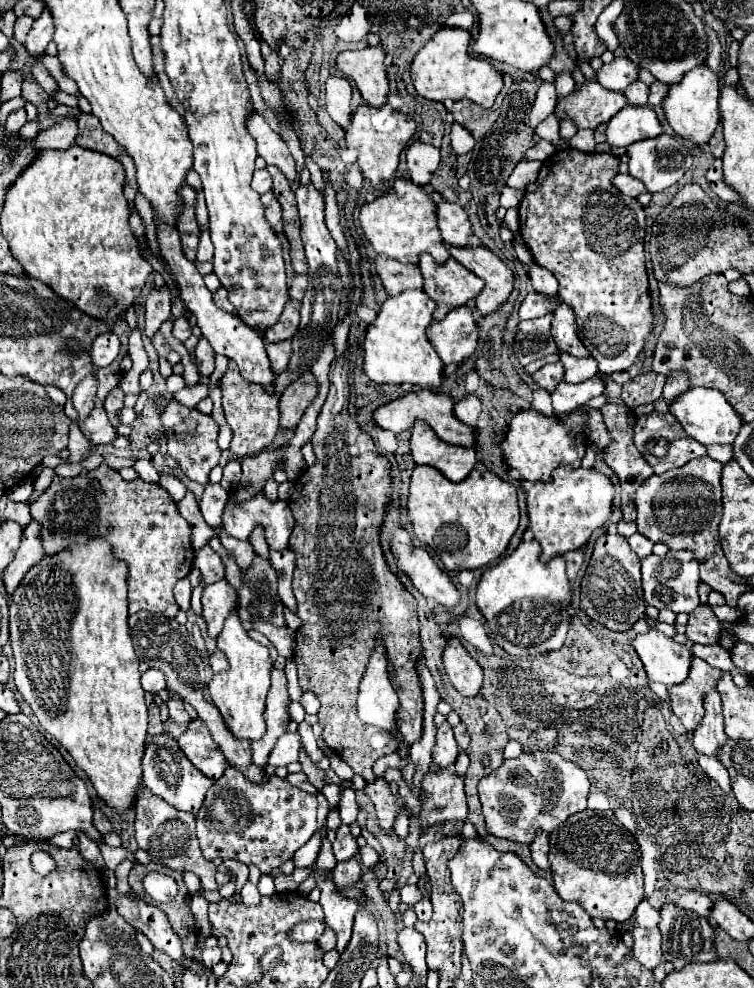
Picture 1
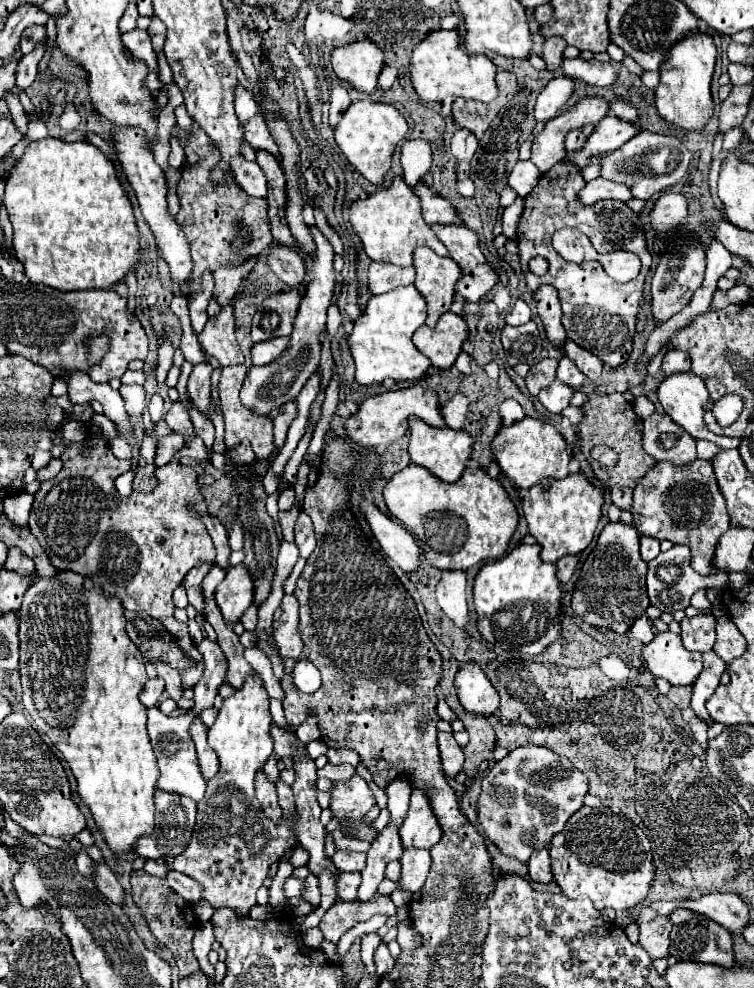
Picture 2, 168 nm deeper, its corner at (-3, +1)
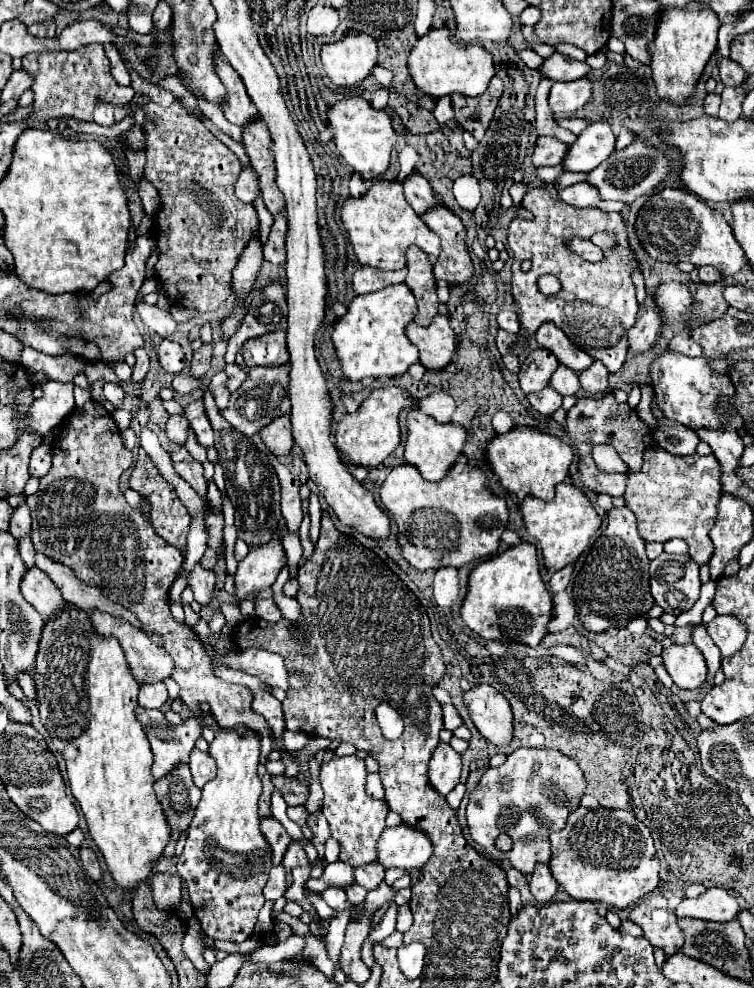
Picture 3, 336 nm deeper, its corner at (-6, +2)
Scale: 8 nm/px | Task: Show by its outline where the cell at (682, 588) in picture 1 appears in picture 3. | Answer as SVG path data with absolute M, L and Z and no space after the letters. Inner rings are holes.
M688 553L658 555L650 563L650 591L666 613L680 615L688 611L700 597L698 563Z

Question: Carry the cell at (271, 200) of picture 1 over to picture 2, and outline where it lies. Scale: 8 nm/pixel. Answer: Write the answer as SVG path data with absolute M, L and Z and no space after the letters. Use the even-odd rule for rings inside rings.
M193 122L191 132L185 132L181 126L173 126L171 136L175 136L183 150L185 150L185 162L181 166L181 180L177 184L177 196L181 202L181 210L175 216L177 224L183 228L189 246L191 246L191 292L201 292L203 272L217 270L221 266L239 266L249 256L261 254L269 244L273 242L269 220L267 220L267 200L265 198L251 198L243 194L243 190L235 184L233 176L227 176L219 182L211 180L211 170L219 164L219 150L215 150L211 138ZM237 226L241 226L243 232L251 236L247 246L241 252L233 252L231 238L237 232Z

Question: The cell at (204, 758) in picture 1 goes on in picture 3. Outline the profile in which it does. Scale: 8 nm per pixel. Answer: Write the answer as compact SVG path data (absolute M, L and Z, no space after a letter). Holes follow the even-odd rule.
M194 749L190 753L190 771L194 777L194 785L202 789L208 781L214 779L214 773L218 771L218 767L214 765L214 759L210 757L208 751Z

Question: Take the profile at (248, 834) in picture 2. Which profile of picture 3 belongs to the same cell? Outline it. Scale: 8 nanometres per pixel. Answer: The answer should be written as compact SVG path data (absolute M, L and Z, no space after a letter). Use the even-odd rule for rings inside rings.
M220 729L208 751L218 763L218 775L202 789L202 799L176 867L188 885L192 907L204 933L210 939L242 943L254 933L258 911L266 901L262 889L272 869L270 843L260 831L258 815L258 795L262 793L256 773L260 765L260 737L252 729L244 733Z

